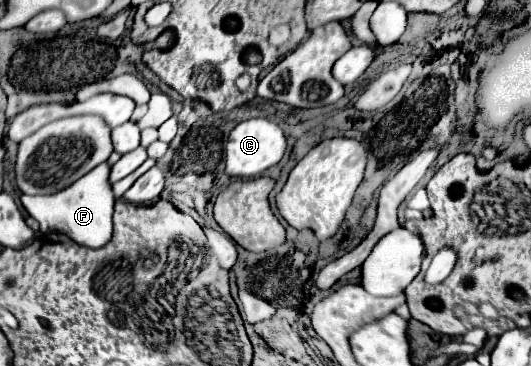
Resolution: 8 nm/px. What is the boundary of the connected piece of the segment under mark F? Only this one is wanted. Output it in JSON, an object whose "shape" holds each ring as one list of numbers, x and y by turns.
{"shape":[[147,158,135,172,131,172,123,180,115,182,113,188,111,188,109,166,107,166,107,162,103,162,97,168,93,168,89,174,85,174,81,180,77,180,77,184,73,184,73,186,61,190,61,192,55,192,53,196,29,196,29,194,21,194,21,204,29,212,29,216,39,222,39,230,43,234,47,234,47,232,61,232,61,234,69,236,73,242,77,242,79,246,101,248,101,246,105,246,111,240,111,232,113,232,111,214,113,214,115,196,121,198,125,194,125,190,143,172,147,172,153,164,155,164,155,160]]}

